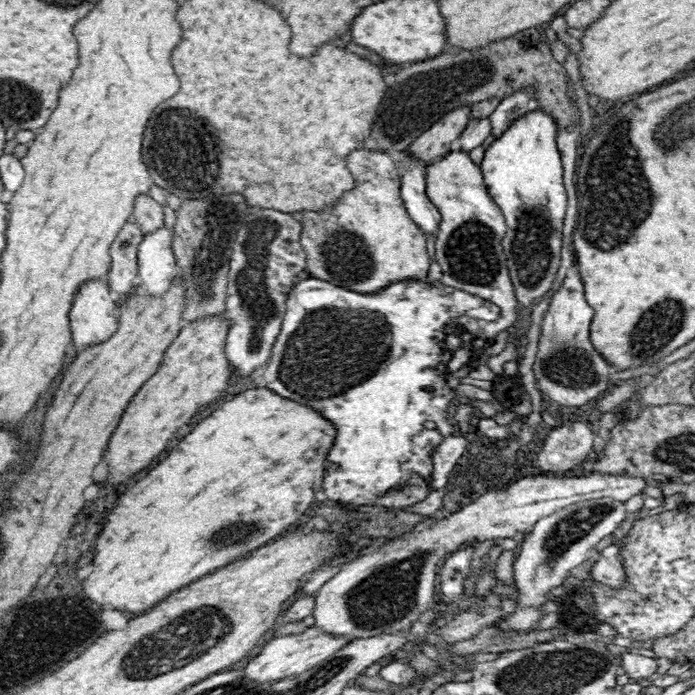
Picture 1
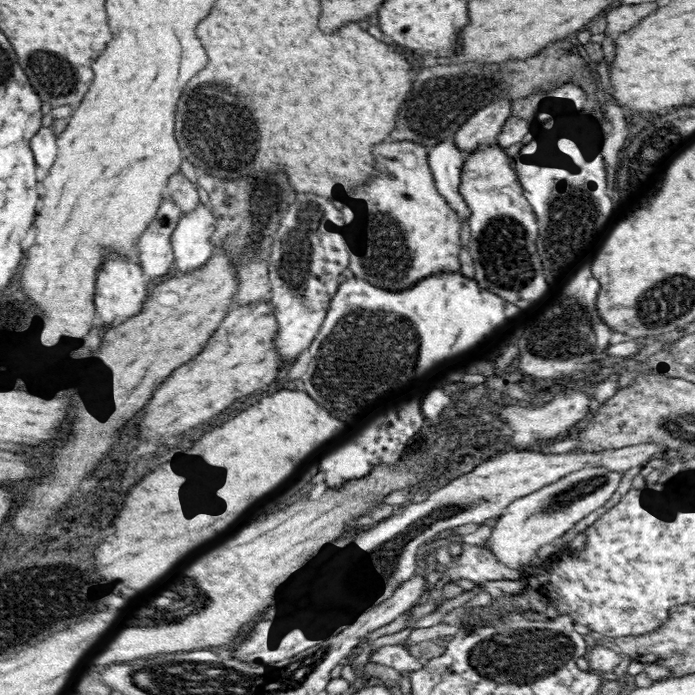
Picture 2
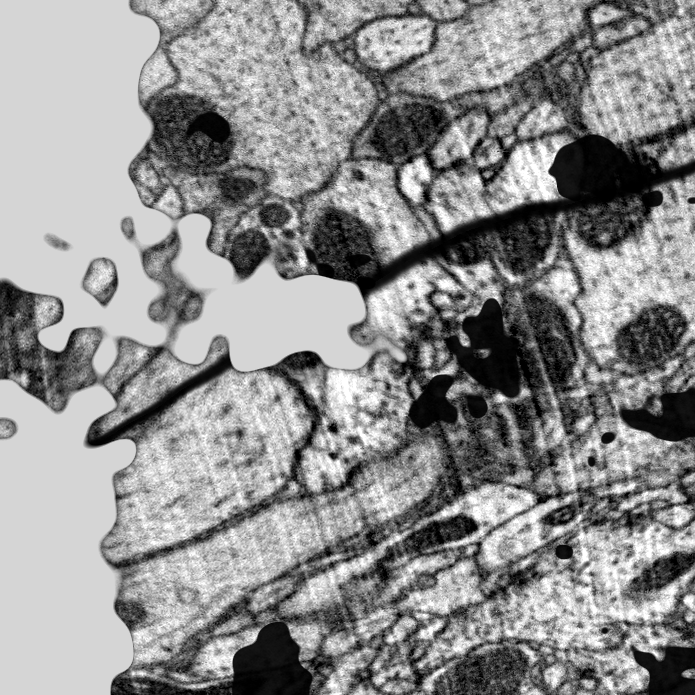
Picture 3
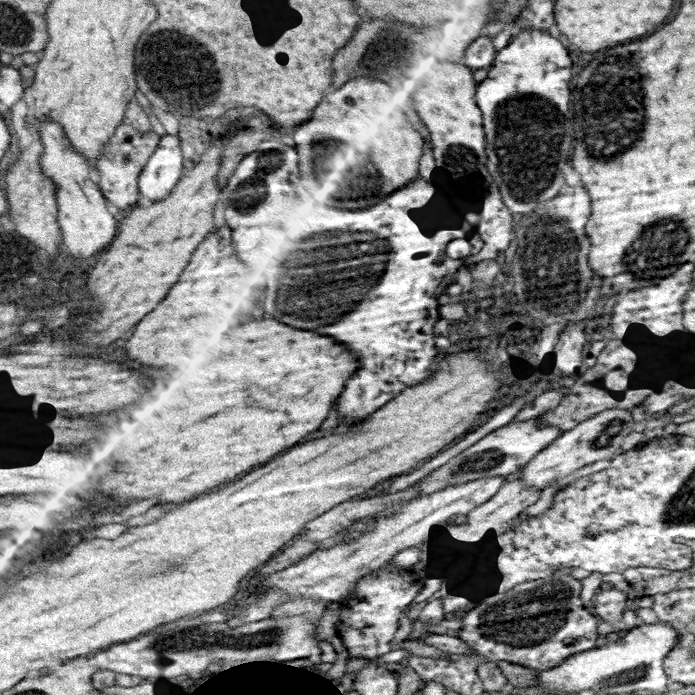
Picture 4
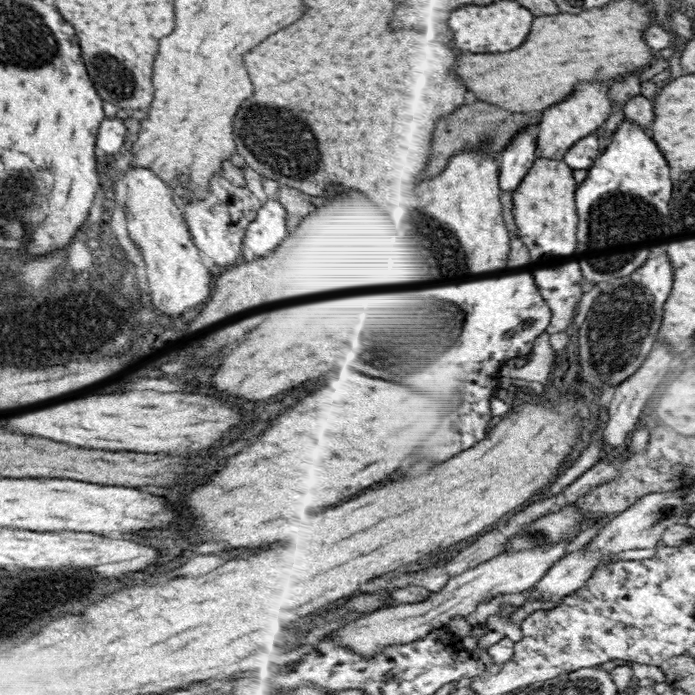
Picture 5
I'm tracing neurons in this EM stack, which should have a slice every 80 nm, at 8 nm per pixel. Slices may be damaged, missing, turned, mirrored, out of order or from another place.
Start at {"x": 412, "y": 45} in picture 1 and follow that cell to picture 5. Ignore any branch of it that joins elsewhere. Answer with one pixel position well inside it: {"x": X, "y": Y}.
{"x": 503, "y": 25}

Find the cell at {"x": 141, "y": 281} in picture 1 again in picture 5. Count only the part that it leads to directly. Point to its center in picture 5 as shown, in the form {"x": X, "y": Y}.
{"x": 269, "y": 226}

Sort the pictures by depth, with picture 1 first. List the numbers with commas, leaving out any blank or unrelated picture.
1, 2, 3, 4, 5

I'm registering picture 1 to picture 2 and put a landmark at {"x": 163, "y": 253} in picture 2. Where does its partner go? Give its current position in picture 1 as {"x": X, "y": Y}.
{"x": 129, "y": 261}

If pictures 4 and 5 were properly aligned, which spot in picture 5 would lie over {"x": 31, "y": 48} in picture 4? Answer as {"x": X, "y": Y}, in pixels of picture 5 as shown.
{"x": 134, "y": 106}

